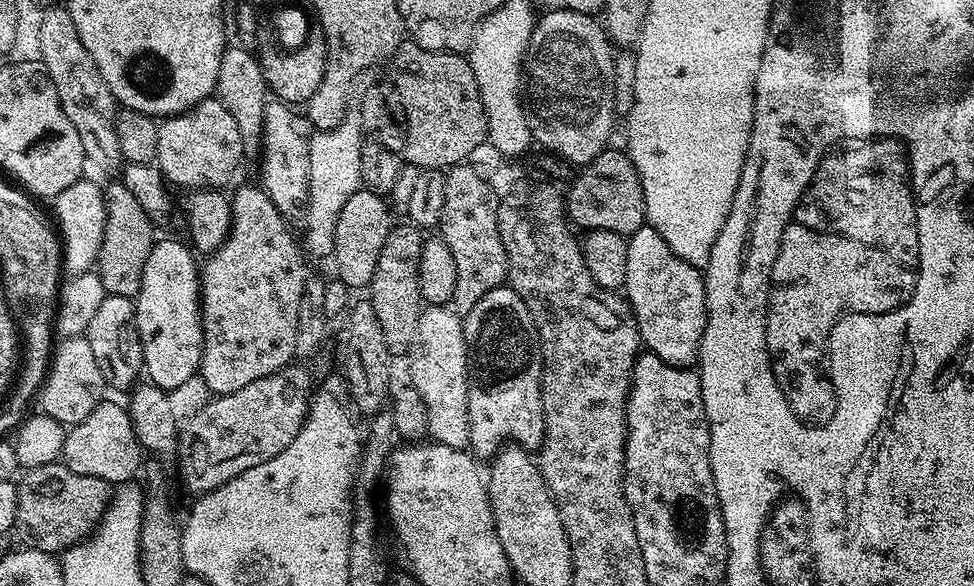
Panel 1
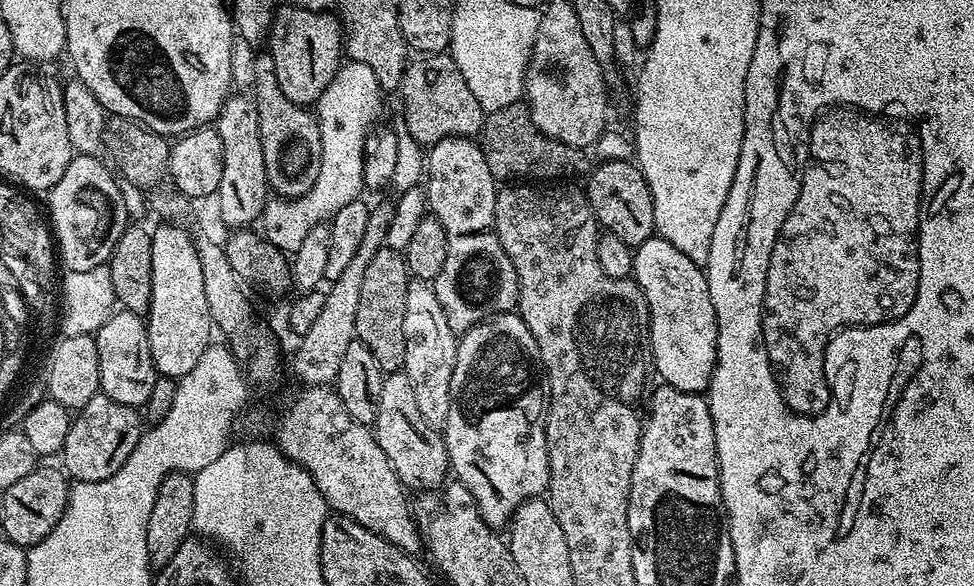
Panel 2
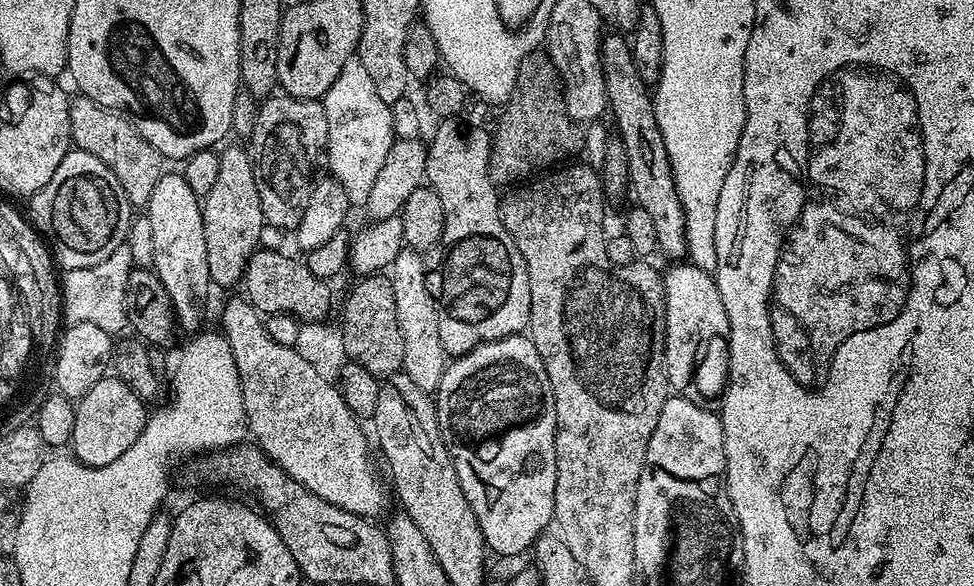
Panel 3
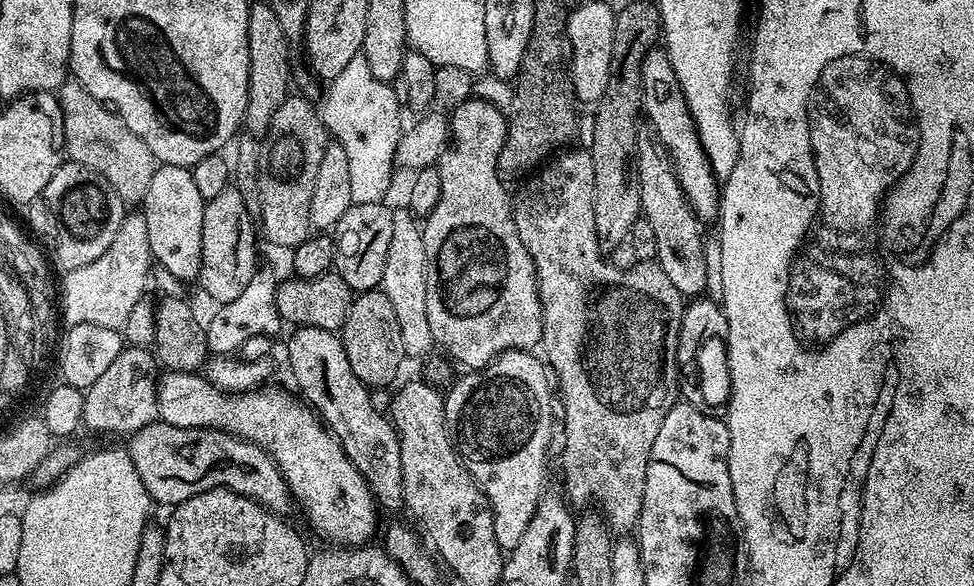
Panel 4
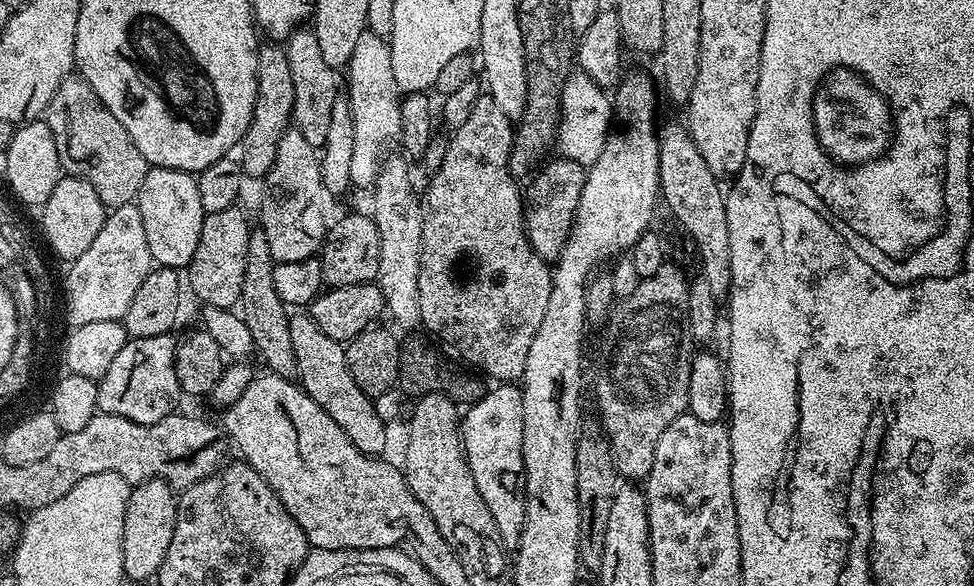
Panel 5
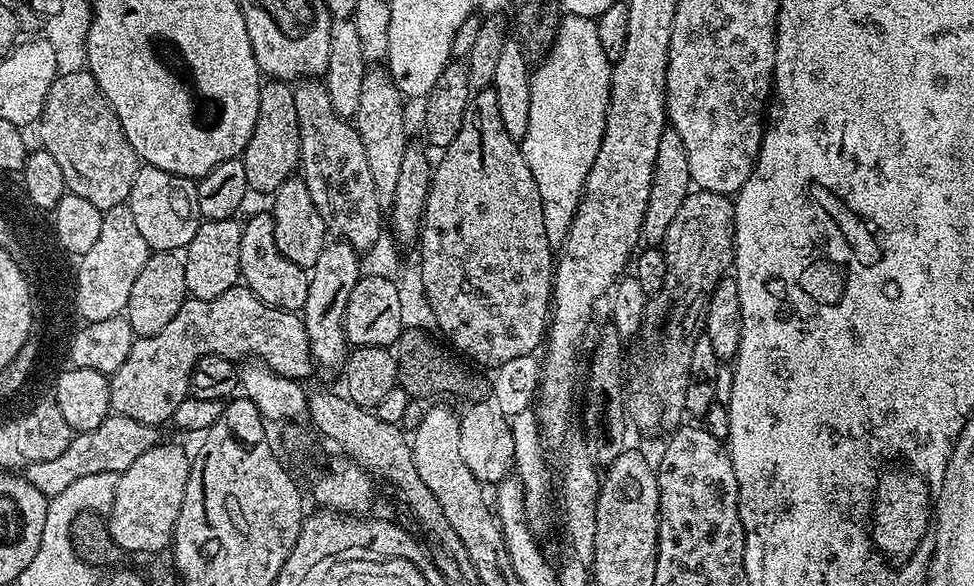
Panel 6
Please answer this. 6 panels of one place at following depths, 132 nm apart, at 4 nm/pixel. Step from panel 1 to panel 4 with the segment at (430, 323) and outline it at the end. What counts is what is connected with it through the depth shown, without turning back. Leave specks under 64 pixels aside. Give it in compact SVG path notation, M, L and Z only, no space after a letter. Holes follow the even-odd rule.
M407 210L393 211L394 231L390 234L390 254L386 254L386 270L382 290L394 306L398 330L402 334L405 357L424 356L434 346L430 322L426 318L426 246L421 221Z

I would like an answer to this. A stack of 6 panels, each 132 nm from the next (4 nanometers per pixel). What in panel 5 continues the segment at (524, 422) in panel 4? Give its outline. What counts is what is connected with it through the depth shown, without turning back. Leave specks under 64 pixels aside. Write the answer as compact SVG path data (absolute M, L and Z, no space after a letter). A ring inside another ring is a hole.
M504 382L499 386L487 389L477 404L471 405L463 413L460 435L464 441L464 453L468 459L470 470L474 474L474 482L478 486L478 494L482 494L482 502L490 506L490 514L494 514L494 526L498 526L498 534L505 545L519 545L526 506L524 505L524 459L522 458L522 392L515 383Z

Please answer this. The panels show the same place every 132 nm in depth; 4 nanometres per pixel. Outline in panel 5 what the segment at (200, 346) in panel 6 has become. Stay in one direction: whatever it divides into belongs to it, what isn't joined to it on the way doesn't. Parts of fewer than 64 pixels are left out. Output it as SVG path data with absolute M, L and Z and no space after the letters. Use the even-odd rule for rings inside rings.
M308 314L293 315L289 330L299 364L299 386L312 396L322 410L326 410L326 413L334 418L358 450L368 456L379 457L388 444L389 425L382 418L378 418L375 403L354 382L354 374L350 374L350 366L346 362L345 345L330 338L330 334L322 334L322 330L318 330L318 326ZM158 334L154 338L129 338L122 346L110 370L97 383L97 409L106 414L130 418L130 422L153 424L177 411L176 396L181 395L176 381L174 362L176 361L177 337L172 334Z

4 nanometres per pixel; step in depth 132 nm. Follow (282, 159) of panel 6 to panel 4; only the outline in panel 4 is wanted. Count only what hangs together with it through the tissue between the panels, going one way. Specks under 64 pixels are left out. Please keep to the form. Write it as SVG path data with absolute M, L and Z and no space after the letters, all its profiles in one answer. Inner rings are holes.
M266 2L253 3L248 9L248 45L250 46L250 78L248 79L248 105L244 111L243 127L260 138L267 133L278 106L290 95L290 72L288 76L288 48L290 41L282 34L274 10Z

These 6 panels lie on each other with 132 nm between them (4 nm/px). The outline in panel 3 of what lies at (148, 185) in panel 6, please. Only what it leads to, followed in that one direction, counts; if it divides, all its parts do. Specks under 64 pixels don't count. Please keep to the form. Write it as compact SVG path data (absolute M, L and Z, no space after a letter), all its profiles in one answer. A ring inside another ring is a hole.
M165 171L158 178L158 186L154 186L154 194L150 194L146 215L150 220L153 238L151 267L154 275L159 278L166 294L170 294L179 331L195 333L201 327L199 324L204 316L204 303L210 295L210 289L204 284L206 238L202 226L201 197L196 196L194 190L190 190L186 178L179 171Z

